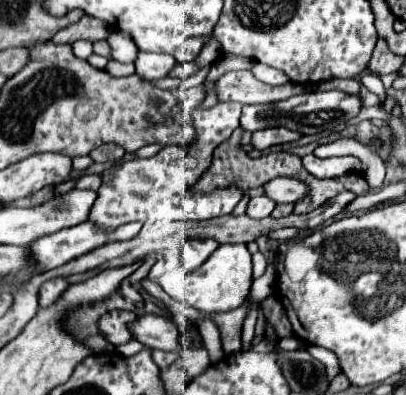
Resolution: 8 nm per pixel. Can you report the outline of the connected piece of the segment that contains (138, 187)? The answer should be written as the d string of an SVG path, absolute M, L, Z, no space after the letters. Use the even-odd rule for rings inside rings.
M216 103L210 109L194 109L190 117L198 137L188 149L162 147L154 157L122 161L116 167L106 167L102 173L102 187L98 189L98 199L90 211L90 221L102 225L102 229L106 231L130 221L144 221L148 207L152 207L154 201L162 199L166 193L172 191L188 191L212 165L214 149L222 141L226 141L238 127L240 107L242 105L238 103Z

